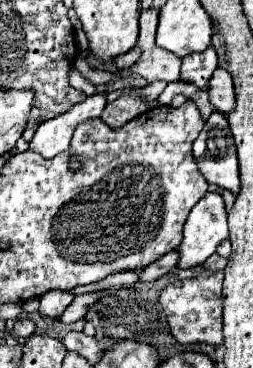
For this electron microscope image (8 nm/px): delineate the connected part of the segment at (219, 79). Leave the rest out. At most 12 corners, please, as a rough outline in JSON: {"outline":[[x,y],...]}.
{"outline":[[218,68],[210,80],[210,104],[232,112],[236,94],[232,76]]}

